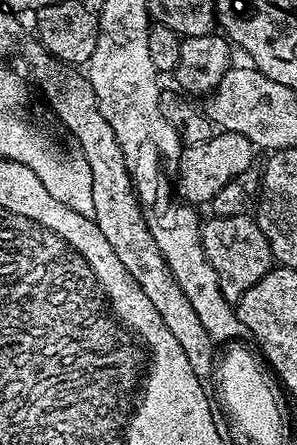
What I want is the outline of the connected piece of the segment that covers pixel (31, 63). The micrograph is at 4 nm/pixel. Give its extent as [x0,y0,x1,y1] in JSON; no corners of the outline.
[22,39,216,382]

